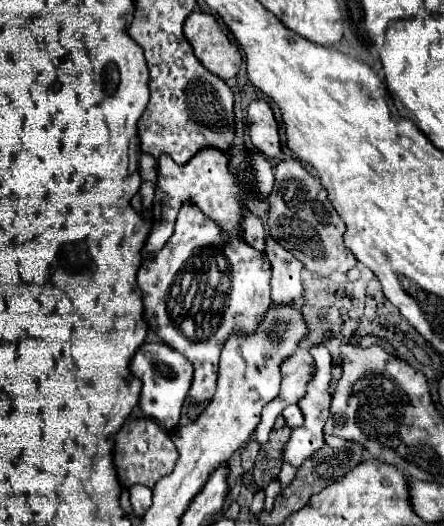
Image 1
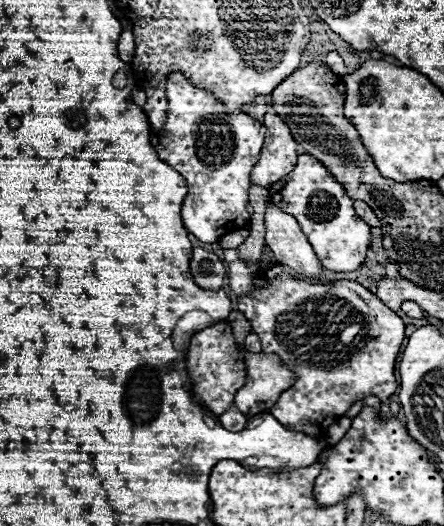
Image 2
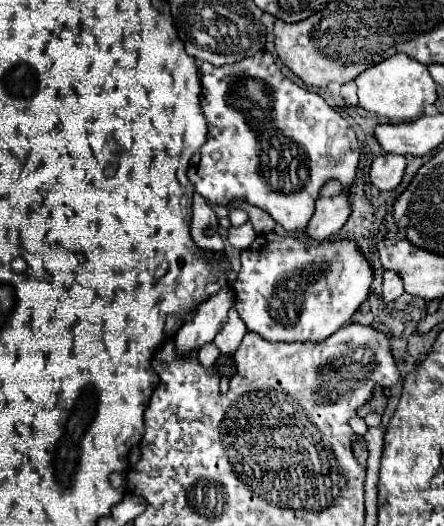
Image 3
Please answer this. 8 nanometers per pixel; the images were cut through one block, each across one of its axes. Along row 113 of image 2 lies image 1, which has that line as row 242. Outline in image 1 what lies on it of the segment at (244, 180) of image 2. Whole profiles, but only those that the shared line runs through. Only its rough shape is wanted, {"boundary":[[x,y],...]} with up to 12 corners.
{"boundary":[[192,200],[138,270],[144,320],[214,396],[228,336],[254,334],[272,266]]}

